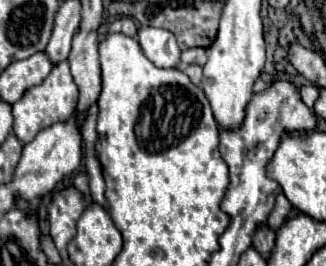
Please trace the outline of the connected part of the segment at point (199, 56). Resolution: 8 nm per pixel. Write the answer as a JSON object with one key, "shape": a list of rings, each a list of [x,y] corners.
{"shape":[[[195,47],[195,49],[187,49],[187,51],[183,51],[181,53],[181,63],[185,63],[185,65],[205,65],[205,61],[207,61],[207,55],[205,55],[205,49],[201,49],[201,47]]]}

